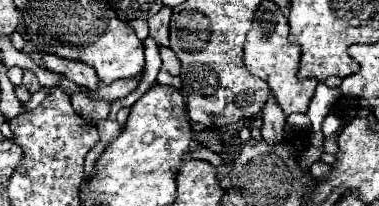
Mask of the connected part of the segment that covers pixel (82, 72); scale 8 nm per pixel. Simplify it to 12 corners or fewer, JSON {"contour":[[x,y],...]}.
{"contour":[[41,54],[47,70],[67,76],[85,92],[95,92],[99,78],[87,64]]}

